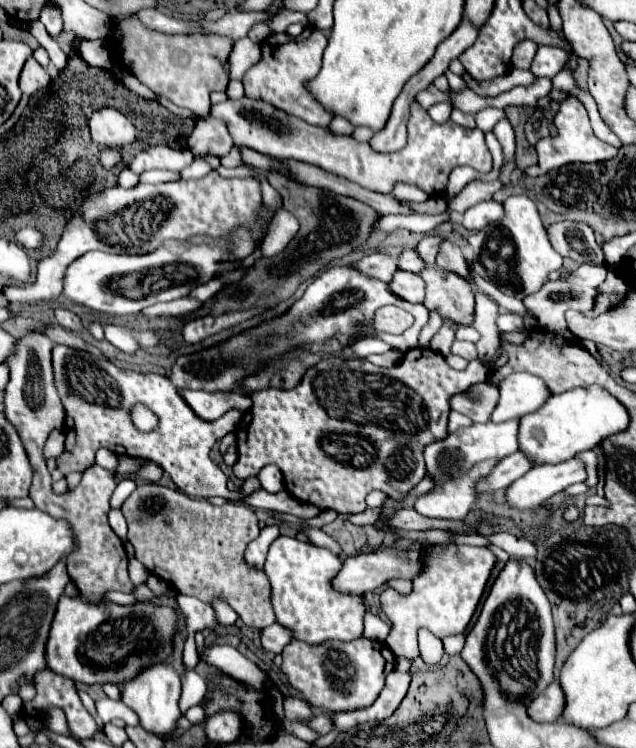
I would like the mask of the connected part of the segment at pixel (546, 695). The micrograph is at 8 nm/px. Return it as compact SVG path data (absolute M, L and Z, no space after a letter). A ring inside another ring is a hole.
M551 682L527 706L527 714L535 722L557 722L561 710L563 710L563 692L559 690L559 682Z

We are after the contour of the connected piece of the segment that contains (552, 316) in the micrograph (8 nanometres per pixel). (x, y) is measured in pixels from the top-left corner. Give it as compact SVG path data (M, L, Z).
M581 264L575 272L573 278L569 280L549 280L539 292L529 294L523 298L525 308L529 308L531 312L537 314L541 328L545 330L561 330L563 328L563 314L569 308L575 308L579 312L583 310L591 310L593 308L593 298L597 296L595 288L605 280L605 266L597 266L597 264Z

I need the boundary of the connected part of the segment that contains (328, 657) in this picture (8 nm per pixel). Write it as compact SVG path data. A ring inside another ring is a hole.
M357 638L351 642L327 640L317 646L301 640L291 640L283 648L281 670L311 706L331 712L347 712L371 706L377 700L385 682L387 660L391 672L395 668L391 650L379 642L371 642L365 638Z

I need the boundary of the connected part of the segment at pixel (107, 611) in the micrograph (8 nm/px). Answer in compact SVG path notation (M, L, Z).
M61 596L45 646L47 668L83 684L123 682L133 678L143 666L165 660L171 654L171 638L177 614L173 608L151 602L135 606L103 604L87 606L81 598Z

